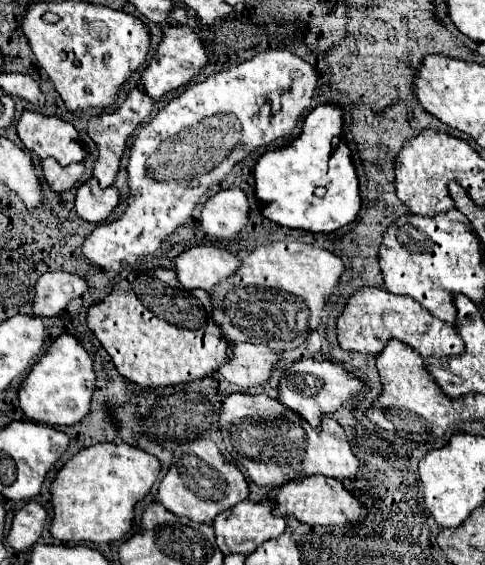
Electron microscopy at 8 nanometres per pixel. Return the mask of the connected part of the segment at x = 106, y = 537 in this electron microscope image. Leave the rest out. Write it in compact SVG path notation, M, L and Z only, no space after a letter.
M97 443L81 449L57 471L49 493L53 519L51 537L63 543L111 543L121 539L133 523L135 503L149 493L161 465L155 457L127 443Z

